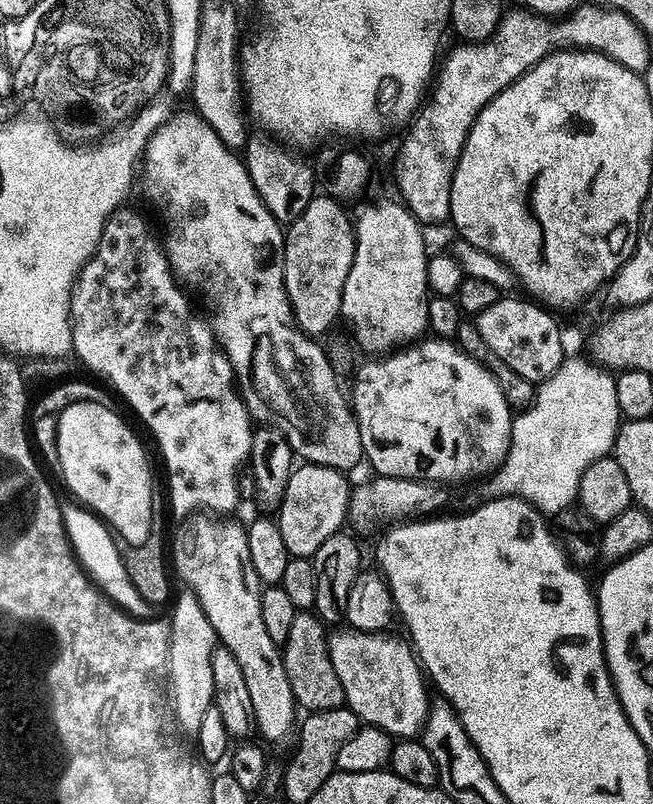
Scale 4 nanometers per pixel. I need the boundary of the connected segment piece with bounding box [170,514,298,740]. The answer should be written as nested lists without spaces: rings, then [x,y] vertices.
[[[197,515],[193,524],[184,524],[177,530],[176,537],[170,540],[170,560],[175,575],[177,572],[188,583],[187,591],[195,594],[202,610],[206,610],[217,641],[238,658],[238,666],[242,666],[242,675],[246,677],[246,690],[250,690],[258,732],[268,740],[278,740],[289,730],[298,705],[286,678],[281,649],[266,634],[262,623],[262,585],[250,562],[248,533],[243,523],[226,520],[230,518],[207,520],[204,516],[207,515]]]

